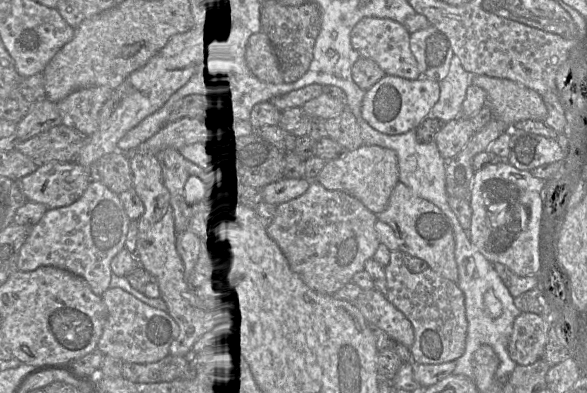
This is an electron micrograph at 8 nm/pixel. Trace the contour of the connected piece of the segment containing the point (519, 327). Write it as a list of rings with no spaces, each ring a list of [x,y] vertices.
[[[522,312],[513,323],[508,352],[518,365],[531,365],[543,357],[551,325],[541,316]]]

